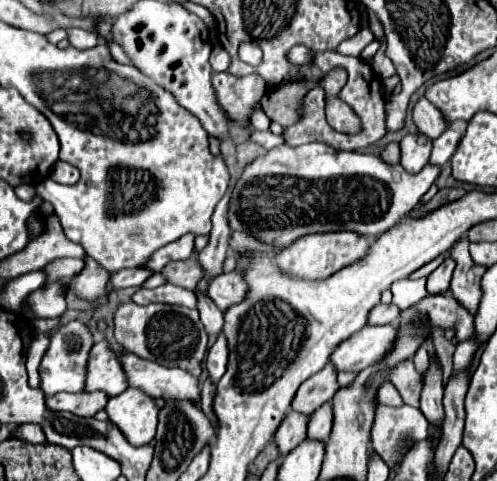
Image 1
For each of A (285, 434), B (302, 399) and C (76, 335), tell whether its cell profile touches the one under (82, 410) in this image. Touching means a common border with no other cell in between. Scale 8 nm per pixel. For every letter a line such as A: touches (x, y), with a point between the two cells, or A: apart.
A: apart
B: apart
C: touches (65, 391)

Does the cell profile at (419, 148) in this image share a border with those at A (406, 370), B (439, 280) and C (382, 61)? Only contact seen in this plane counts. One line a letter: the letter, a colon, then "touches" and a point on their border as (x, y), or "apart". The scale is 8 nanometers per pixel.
A: apart
B: apart
C: apart

